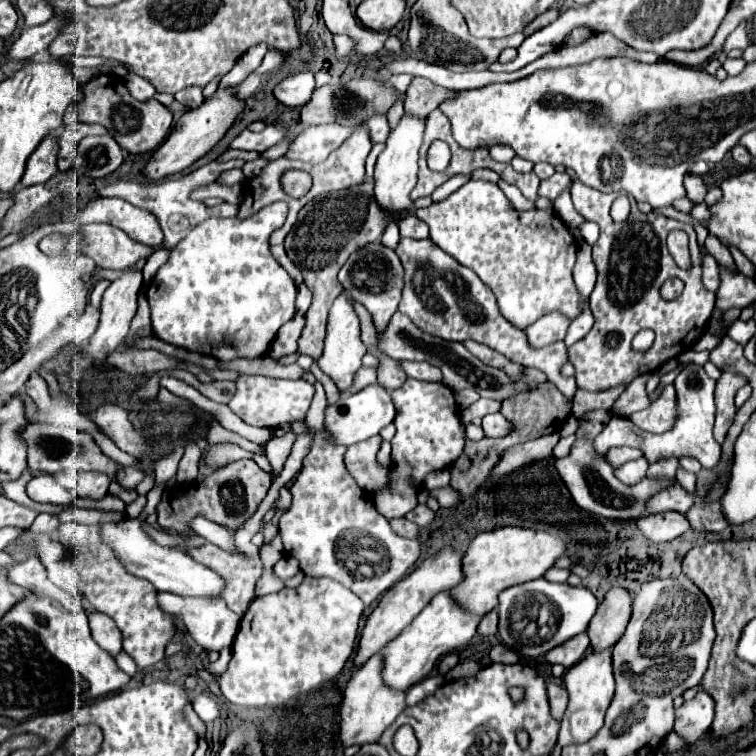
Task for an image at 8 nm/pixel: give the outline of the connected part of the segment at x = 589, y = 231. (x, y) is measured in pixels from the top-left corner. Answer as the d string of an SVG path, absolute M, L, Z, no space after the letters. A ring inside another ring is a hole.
M587 221L585 225L581 225L581 235L589 245L595 245L595 241L599 239L599 225Z

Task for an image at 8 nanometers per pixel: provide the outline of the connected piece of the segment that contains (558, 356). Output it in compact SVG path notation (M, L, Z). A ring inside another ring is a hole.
M403 237L395 249L403 267L405 267L405 287L403 299L399 303L399 311L405 313L417 327L423 331L441 337L445 341L467 341L473 339L483 343L501 355L509 357L515 363L525 367L535 367L547 375L551 383L571 401L577 385L573 377L561 377L559 369L563 361L567 361L567 347L565 343L551 343L547 347L535 349L523 329L509 323L501 317L497 307L495 295L487 289L487 285L467 267L459 265L451 255L439 249L431 239L409 239Z

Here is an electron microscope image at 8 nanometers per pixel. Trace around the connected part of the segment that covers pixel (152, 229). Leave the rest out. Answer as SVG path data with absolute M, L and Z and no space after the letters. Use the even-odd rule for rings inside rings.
M93 199L75 215L75 219L79 223L115 225L135 241L149 247L159 247L163 241L163 233L155 215L121 199Z

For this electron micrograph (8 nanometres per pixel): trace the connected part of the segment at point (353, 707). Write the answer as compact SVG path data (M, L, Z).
M373 655L353 673L353 677L347 683L341 703L341 737L345 747L375 743L381 737L381 733L395 721L395 717L407 707L405 693L389 687L383 681L381 671L383 671L383 657Z

